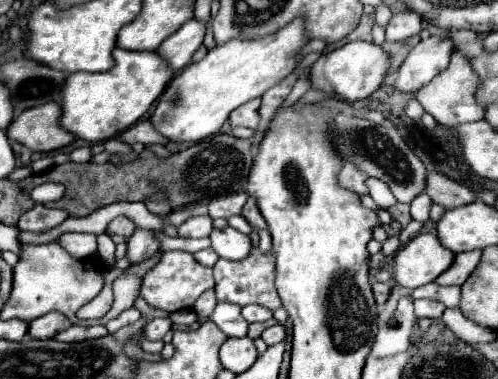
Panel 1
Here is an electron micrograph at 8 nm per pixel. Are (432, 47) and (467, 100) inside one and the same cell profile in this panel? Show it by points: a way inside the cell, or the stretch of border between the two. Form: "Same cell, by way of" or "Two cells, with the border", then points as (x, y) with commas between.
Two cells, with the border (413, 94), (447, 68), (455, 46)

